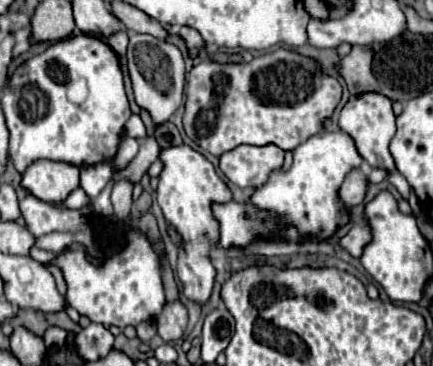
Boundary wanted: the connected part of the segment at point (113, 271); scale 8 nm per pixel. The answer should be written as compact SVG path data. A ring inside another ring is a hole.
M129 233L129 239L131 243L121 253L107 249L107 257L101 267L87 263L83 251L67 251L63 257L53 261L63 269L67 279L67 299L71 307L105 327L117 325L123 329L127 325L139 325L141 321L157 317L165 305L161 265L151 243L139 233Z

